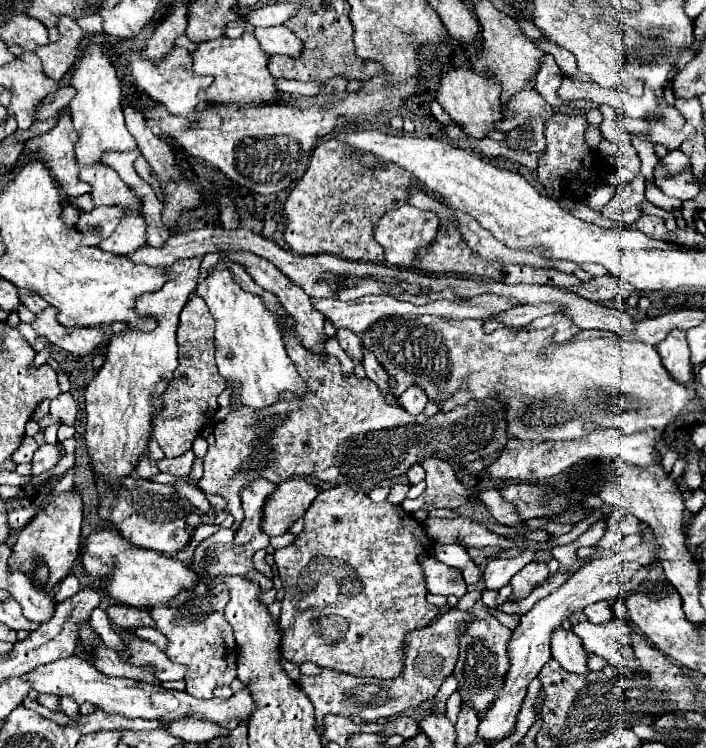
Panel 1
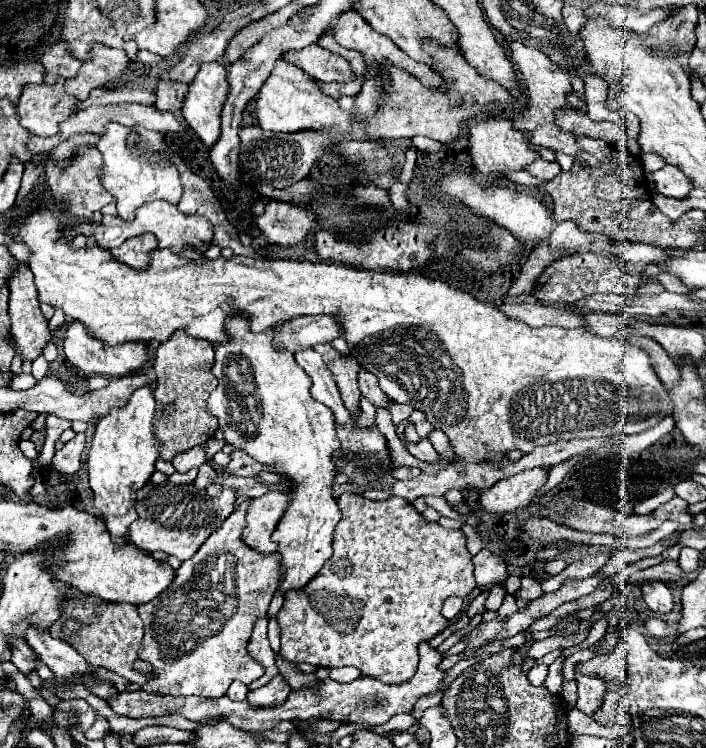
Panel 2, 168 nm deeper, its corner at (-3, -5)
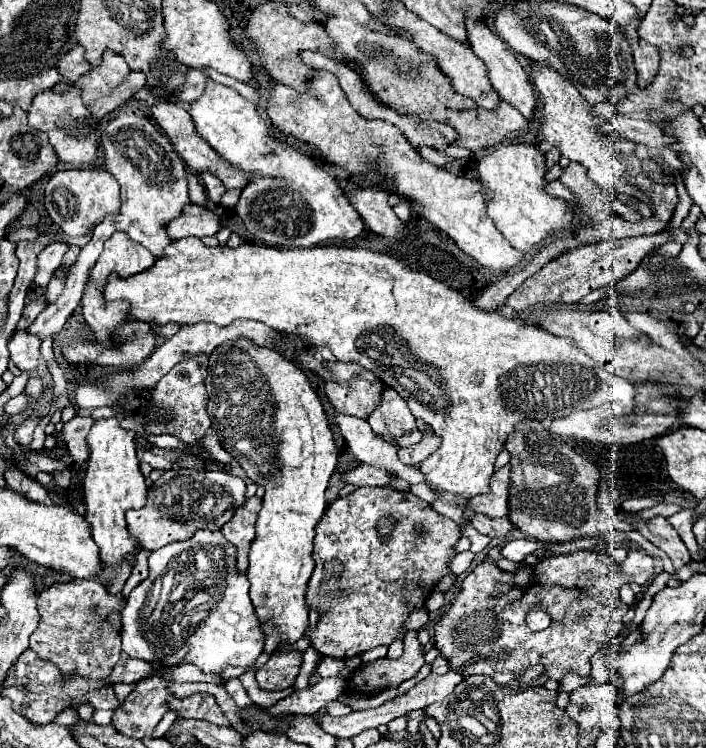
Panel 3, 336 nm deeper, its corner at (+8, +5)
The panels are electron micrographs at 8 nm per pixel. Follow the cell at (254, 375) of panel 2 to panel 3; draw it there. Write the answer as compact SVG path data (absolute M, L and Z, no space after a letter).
M243 337L233 343L222 344L209 355L205 389L209 393L207 415L213 417L211 429L219 435L223 449L239 461L247 477L265 487L263 509L259 511L255 525L257 537L249 553L247 579L251 583L249 595L253 607L257 611L257 617L263 621L263 631L267 635L265 651L273 653L281 641L297 641L309 627L305 587L315 569L315 525L327 507L325 491L337 467L337 447L323 405L313 391L307 375L275 349L259 347Z

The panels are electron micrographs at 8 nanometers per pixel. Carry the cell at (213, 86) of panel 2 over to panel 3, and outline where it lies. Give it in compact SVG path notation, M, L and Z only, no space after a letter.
M207 79L207 87L205 87L203 95L199 99L191 101L187 111L189 111L189 115L191 115L193 123L195 123L197 133L223 159L229 159L229 163L233 163L235 167L253 173L255 181L251 181L243 189L235 211L241 217L241 221L245 223L247 231L253 233L257 239L265 241L267 245L291 247L293 249L293 247L319 245L319 243L325 243L329 239L355 239L355 237L361 237L367 231L365 223L361 221L357 211L349 205L347 197L339 189L339 185L333 179L333 175L323 171L321 165L317 161L313 161L311 157L307 157L305 153L295 151L287 143L277 141L271 135L269 121L265 117L261 117L257 113L255 105L251 101L247 101L245 97L241 97L235 89L225 87L225 85L217 83L217 81L213 81L213 79Z

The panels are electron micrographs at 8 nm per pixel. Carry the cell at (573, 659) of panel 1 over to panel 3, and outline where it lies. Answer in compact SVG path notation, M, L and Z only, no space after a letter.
M611 683L583 685L571 693L571 701L565 711L579 725L579 729L607 729L617 713L615 689Z

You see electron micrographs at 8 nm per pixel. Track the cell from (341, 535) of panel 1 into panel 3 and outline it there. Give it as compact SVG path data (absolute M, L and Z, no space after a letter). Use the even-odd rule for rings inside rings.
M359 487L355 489L353 493L345 495L345 497L339 497L335 499L327 509L325 509L325 515L321 517L321 521L317 523L317 529L315 529L315 571L309 579L309 585L307 585L307 593L305 593L305 603L311 611L317 611L319 613L319 619L315 625L311 625L305 635L311 639L311 647L323 655L323 657L335 657L335 659L349 659L349 657L355 657L355 655L361 655L373 647L379 647L379 645L391 645L395 639L399 639L403 633L405 633L405 619L413 613L413 611L419 611L425 607L425 599L427 595L437 587L437 583L445 577L445 575L451 575L451 569L449 569L449 561L457 555L455 551L455 543L459 541L461 537L461 531L457 527L455 521L439 515L437 511L431 509L429 503L425 501L419 501L413 493L403 493L403 491L395 491L393 487ZM381 517L391 517L395 519L395 525L393 529L389 531L389 537L383 539L383 535L379 533L379 519Z

